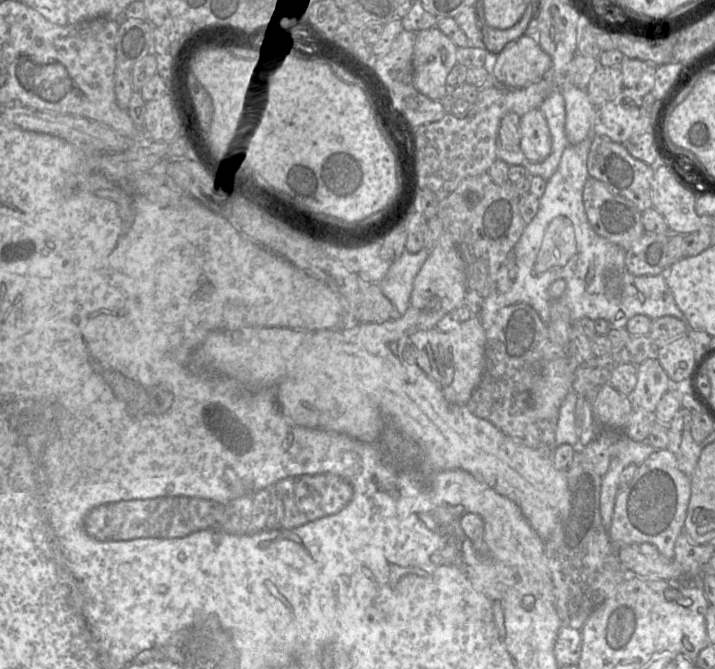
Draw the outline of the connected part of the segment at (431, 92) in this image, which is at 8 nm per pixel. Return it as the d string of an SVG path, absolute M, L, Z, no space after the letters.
M437 27L416 33L413 53L413 83L434 101L448 94L447 77L457 61L458 47Z

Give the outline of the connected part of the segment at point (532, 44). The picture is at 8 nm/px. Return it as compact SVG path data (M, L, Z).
M522 35L510 42L490 64L495 81L508 88L521 88L549 77L550 56L532 37Z

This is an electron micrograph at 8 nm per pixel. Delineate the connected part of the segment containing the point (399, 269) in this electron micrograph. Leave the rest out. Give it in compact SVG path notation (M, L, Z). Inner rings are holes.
M428 249L417 253L404 252L379 283L384 296L400 314L405 314L409 307L414 279L428 255Z

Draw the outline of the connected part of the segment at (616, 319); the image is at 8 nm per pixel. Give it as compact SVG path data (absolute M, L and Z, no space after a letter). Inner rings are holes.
M590 135L577 145L567 145L562 152L558 166L552 176L546 180L544 193L539 198L539 209L532 221L525 225L523 233L508 260L508 269L512 286L509 291L484 298L482 312L494 312L502 307L525 303L532 307L544 323L549 322L551 298L544 295L549 284L556 279L566 282L564 292L566 303L570 308L573 321L587 318L592 321L608 321L615 329L625 328L628 320L635 315L645 315L652 320L664 316L684 319L684 314L677 306L675 299L663 277L634 276L625 265L625 250L615 243L598 235L590 225L583 204L583 188L590 178L587 170L587 154L591 145ZM554 221L560 221L560 242L553 247L553 253L541 264L535 264L536 253L543 237Z

